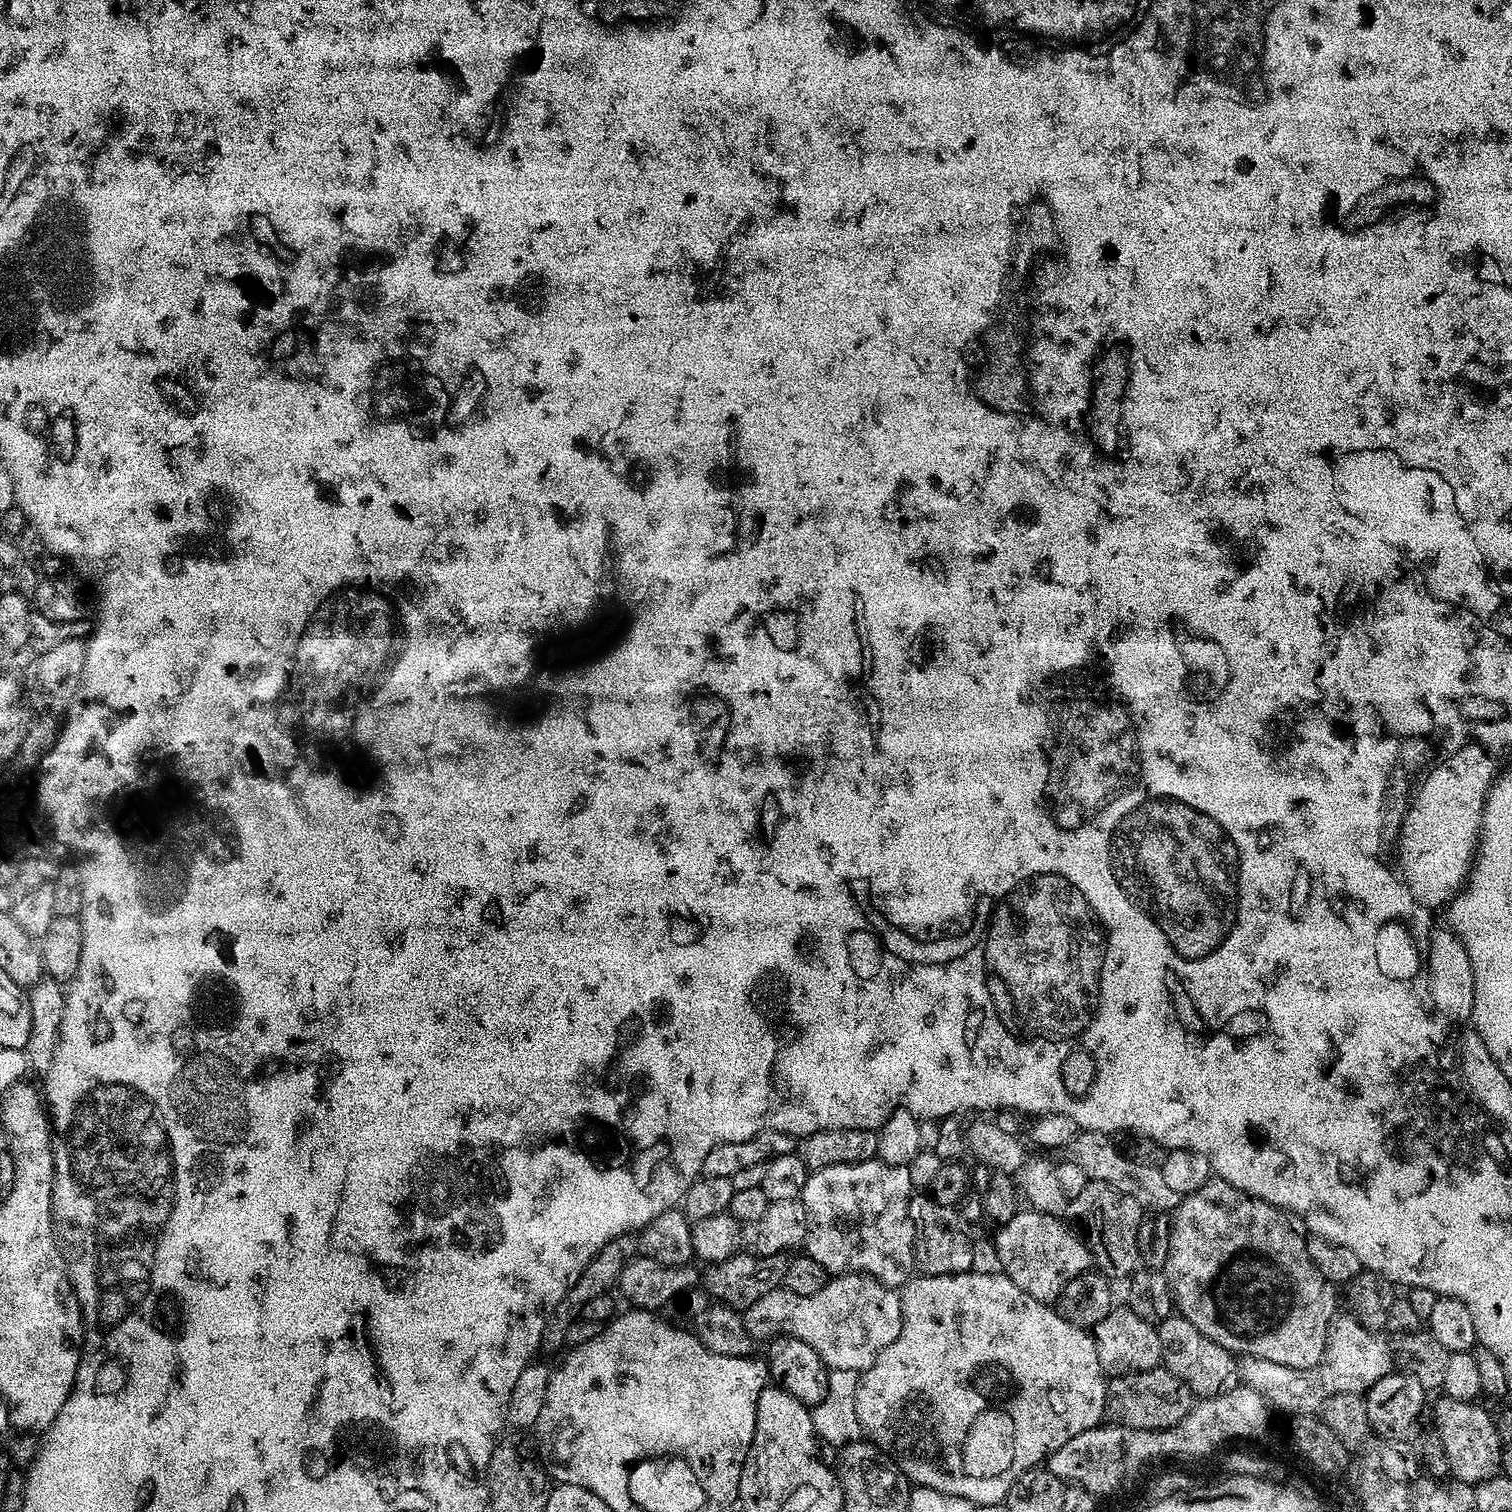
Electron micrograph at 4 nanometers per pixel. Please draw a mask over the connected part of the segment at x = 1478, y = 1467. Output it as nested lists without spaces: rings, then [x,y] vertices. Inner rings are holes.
[[[1445,1394],[1439,1398],[1440,1401],[1433,1412],[1431,1409],[1430,1416],[1436,1419],[1434,1435],[1442,1442],[1446,1458],[1450,1458],[1451,1475],[1459,1483],[1473,1486],[1497,1475],[1502,1468],[1502,1445],[1493,1413],[1479,1408],[1479,1403],[1476,1402],[1456,1401]]]

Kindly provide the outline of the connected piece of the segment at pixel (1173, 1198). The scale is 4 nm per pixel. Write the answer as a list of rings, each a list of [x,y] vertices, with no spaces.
[[[1077,1131],[1070,1145],[1070,1158],[1078,1162],[1082,1170],[1086,1170],[1089,1180],[1106,1182],[1106,1186],[1114,1186],[1114,1190],[1134,1198],[1145,1210],[1171,1213],[1176,1209],[1182,1198],[1162,1179],[1160,1169],[1133,1160],[1131,1155],[1124,1153],[1123,1156],[1112,1140],[1115,1139],[1106,1132]]]

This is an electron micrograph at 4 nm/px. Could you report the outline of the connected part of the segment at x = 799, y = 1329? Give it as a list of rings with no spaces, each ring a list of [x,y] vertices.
[[[836,1274],[829,1279],[818,1294],[799,1296],[786,1287],[770,1290],[770,1294],[762,1294],[754,1306],[743,1309],[744,1325],[753,1341],[764,1342],[769,1338],[781,1336],[793,1336],[806,1346],[810,1346],[822,1358],[822,1362],[829,1369],[852,1370],[858,1373],[864,1372],[870,1366],[874,1366],[874,1358],[898,1338],[902,1330],[902,1306],[900,1305],[900,1292],[895,1288],[888,1288],[882,1282],[878,1282],[873,1276],[863,1274]]]

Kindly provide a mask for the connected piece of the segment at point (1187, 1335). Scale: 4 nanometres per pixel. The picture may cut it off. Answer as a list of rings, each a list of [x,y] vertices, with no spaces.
[[[1179,1314],[1168,1316],[1156,1324],[1158,1342],[1162,1342],[1160,1359],[1163,1367],[1169,1368],[1192,1392],[1200,1398],[1226,1394],[1230,1390],[1241,1387],[1240,1364],[1233,1353],[1227,1352],[1218,1342],[1206,1338],[1194,1322],[1190,1322]]]

